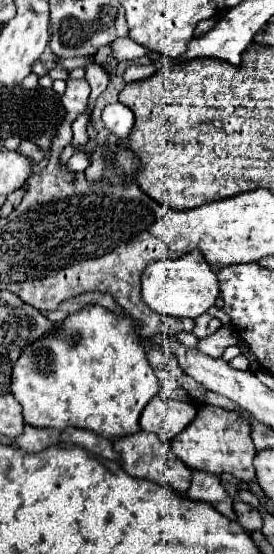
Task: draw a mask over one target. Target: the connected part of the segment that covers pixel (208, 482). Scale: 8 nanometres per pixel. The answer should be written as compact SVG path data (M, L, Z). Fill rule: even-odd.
M192 471L192 485L190 485L186 497L192 501L206 501L224 517L228 517L230 521L236 521L236 513L232 509L230 495L220 485L220 479L210 477L210 473L194 473Z

